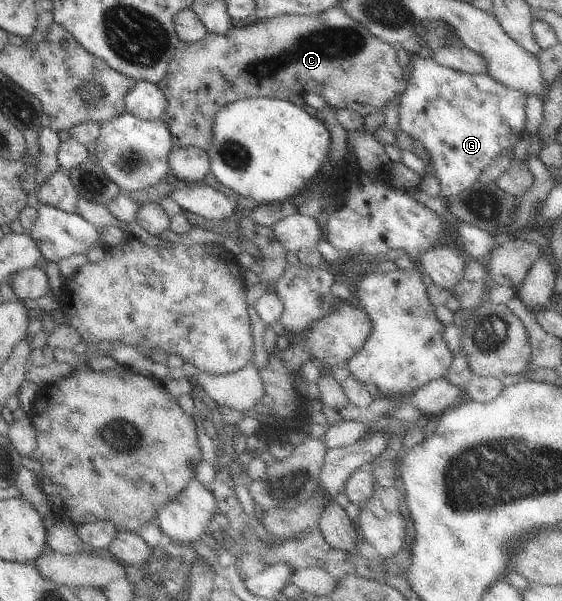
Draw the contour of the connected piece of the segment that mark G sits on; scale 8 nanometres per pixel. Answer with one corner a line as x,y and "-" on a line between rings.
407,48
407,51
410,56
411,68
411,77
409,78
409,83
406,86
406,89
401,94
400,98
400,107
398,109
399,113
399,124
403,132
411,135
414,140
419,141
419,143
428,150
430,154
429,166
432,166
435,176
440,180
440,194
443,197
452,198
461,194
464,190
467,190
470,186
473,186
473,183
477,180
479,174
482,170
485,170
486,166
489,166
489,163
495,159
501,151
506,151
513,149
515,144
519,142
524,132
524,124
526,121
526,94
523,91
509,88
504,84
501,84
499,81
495,81
494,78
485,73
464,73
460,70
455,70
454,68
442,65
438,63
433,58
422,58
417,55
416,51
412,51

